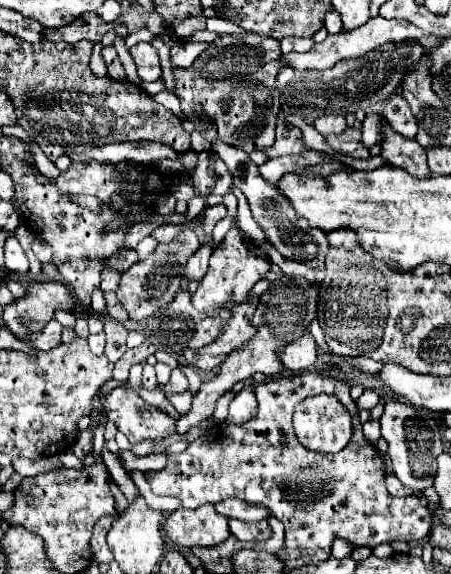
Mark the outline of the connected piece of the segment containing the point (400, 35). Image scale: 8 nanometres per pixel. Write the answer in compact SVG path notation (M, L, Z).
M381 16L377 18L369 18L367 24L347 32L347 34L329 34L325 42L321 44L315 44L309 52L291 52L291 54L283 54L279 60L285 64L285 66L295 66L297 70L327 70L327 68L333 68L339 60L347 60L347 58L359 58L359 56L365 56L369 50L375 50L375 48L381 48L383 44L387 42L403 42L403 40L409 40L409 38L415 38L417 42L421 42L425 48L431 48L435 42L435 36L427 36L423 30L415 28L413 24L403 24L403 22L397 22L397 20L383 20Z

